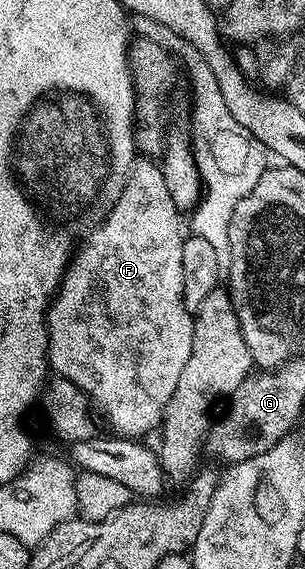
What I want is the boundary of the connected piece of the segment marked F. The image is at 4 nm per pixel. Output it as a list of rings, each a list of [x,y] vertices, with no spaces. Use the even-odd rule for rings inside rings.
[[[135,160],[130,177],[126,181],[124,191],[120,199],[112,207],[112,211],[100,224],[90,230],[88,236],[79,244],[75,254],[66,266],[66,274],[58,284],[58,291],[54,294],[54,300],[50,302],[50,308],[46,311],[46,334],[48,335],[48,347],[46,355],[48,365],[57,376],[76,383],[76,387],[91,403],[91,406],[115,429],[113,432],[122,439],[142,439],[145,433],[150,433],[159,428],[162,416],[166,414],[168,399],[172,399],[172,391],[176,391],[176,382],[180,380],[180,374],[184,363],[188,363],[188,354],[192,351],[192,331],[194,319],[191,310],[184,303],[184,243],[186,237],[182,233],[184,229],[183,214],[172,203],[172,194],[168,186],[164,184],[164,175],[161,168],[153,160]]]

